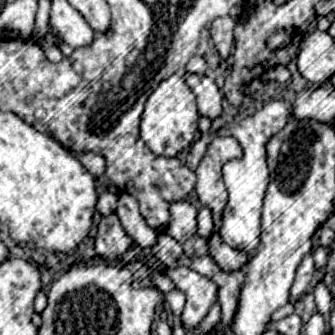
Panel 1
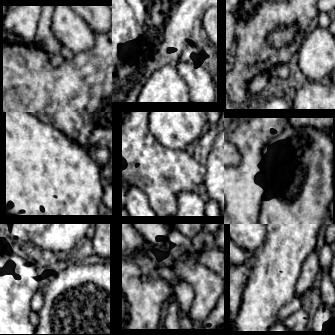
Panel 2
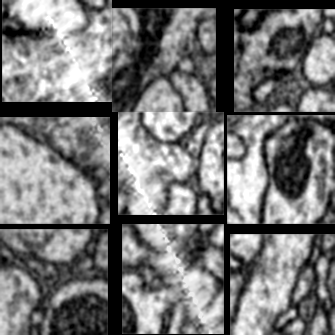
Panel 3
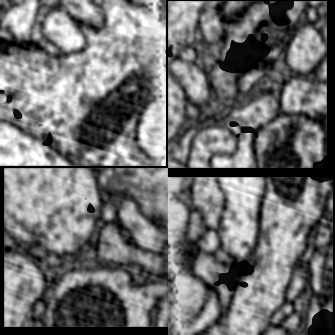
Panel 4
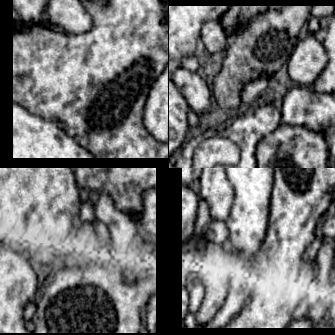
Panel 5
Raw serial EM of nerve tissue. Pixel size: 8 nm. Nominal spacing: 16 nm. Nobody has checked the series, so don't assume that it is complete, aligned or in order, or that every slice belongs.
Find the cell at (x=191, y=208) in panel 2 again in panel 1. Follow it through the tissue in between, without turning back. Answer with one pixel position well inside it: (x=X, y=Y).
(x=184, y=217)

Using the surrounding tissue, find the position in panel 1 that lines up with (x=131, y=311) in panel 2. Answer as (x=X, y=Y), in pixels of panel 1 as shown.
(x=122, y=317)

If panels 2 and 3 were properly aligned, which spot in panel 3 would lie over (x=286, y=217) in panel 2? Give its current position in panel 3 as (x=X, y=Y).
(x=289, y=209)

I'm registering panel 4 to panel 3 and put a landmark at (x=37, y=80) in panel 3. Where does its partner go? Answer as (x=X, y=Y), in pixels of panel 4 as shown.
(x=30, y=91)

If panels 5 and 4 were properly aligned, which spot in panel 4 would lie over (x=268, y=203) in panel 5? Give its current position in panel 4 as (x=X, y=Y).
(x=259, y=213)

